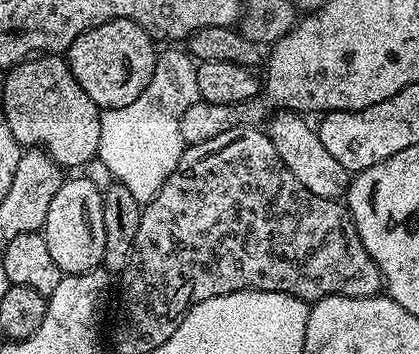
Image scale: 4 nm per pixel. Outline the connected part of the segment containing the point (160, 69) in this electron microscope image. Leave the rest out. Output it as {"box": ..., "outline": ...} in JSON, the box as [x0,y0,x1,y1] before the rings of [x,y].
{"box":[99,48,200,199],"outline":[[[161,48],[146,91],[142,91],[134,103],[126,103],[126,107],[101,112],[99,164],[104,164],[130,195],[141,199],[155,197],[180,161],[186,148],[180,120],[184,112],[200,100],[196,67],[192,54],[183,48]]]}

